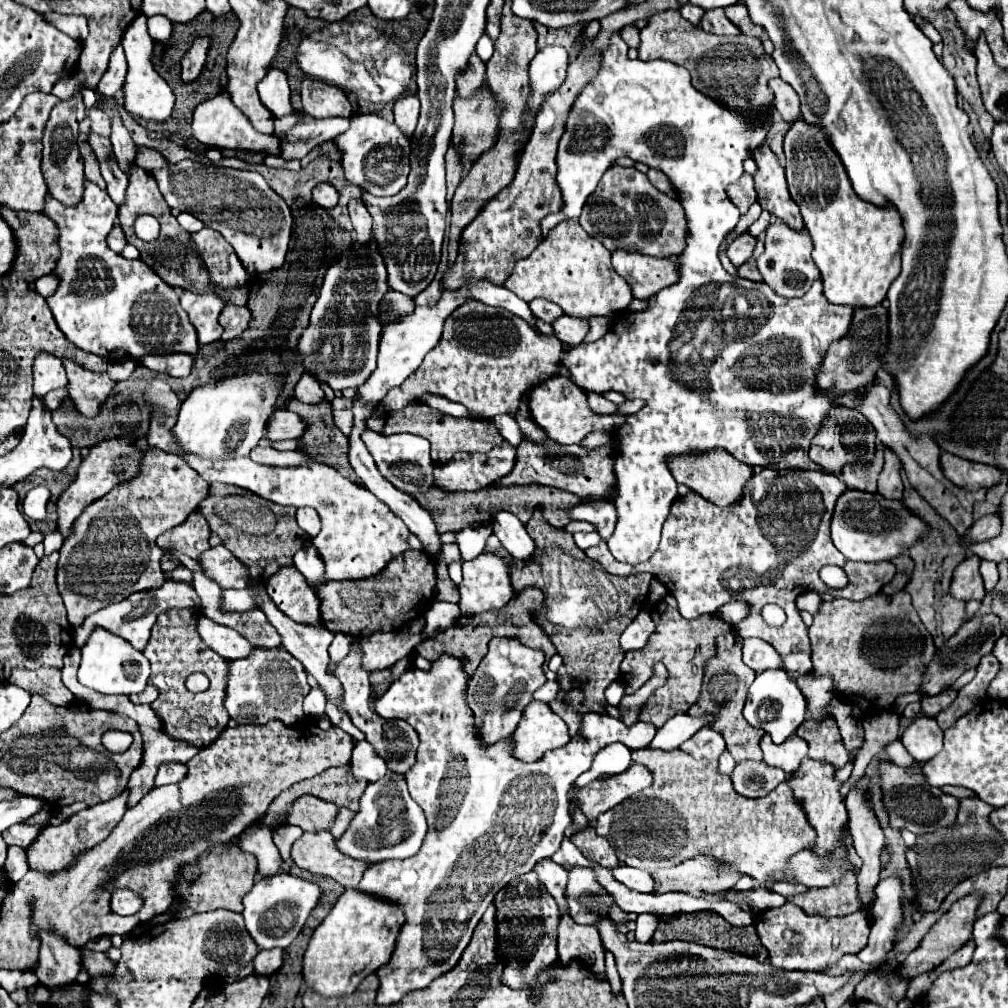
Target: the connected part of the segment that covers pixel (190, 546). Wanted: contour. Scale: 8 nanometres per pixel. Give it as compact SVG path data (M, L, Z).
M196 510L180 526L160 534L158 546L160 548L174 548L176 552L196 560L200 556L200 552L210 548L208 538L210 538L210 528L208 528L204 516Z

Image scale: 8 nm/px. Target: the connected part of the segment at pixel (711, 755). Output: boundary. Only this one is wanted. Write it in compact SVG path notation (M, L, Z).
M700 728L692 738L688 738L680 750L684 750L686 754L692 754L692 758L700 758L700 760L718 760L724 752L724 738L710 730L710 728Z

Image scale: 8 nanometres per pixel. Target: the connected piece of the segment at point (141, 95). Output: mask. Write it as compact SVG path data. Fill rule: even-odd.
M138 14L132 24L128 26L128 30L125 30L122 38L122 46L128 62L128 74L126 74L126 80L124 80L124 86L122 86L122 90L124 90L122 108L134 118L164 124L172 116L174 92L168 86L168 82L154 70L154 64L152 64L154 44L156 42L150 38L148 28L146 28L146 16Z

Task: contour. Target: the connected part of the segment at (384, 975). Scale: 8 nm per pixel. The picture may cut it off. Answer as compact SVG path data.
M440 654L428 670L410 668L374 702L374 710L382 718L402 718L420 736L416 764L406 772L404 778L408 782L410 796L418 802L428 820L428 834L416 856L408 860L384 860L372 864L370 870L364 872L364 878L358 886L364 894L398 904L406 916L390 962L376 970L380 980L376 994L378 1006L394 1006L408 992L424 990L430 982L452 970L496 892L502 890L512 878L530 872L540 858L550 858L560 848L566 828L570 826L568 794L572 784L592 766L596 754L604 746L622 742L632 750L640 750L646 748L656 734L656 726L648 726L646 722L638 722L636 726L628 728L606 712L580 714L580 730L576 738L572 738L564 748L546 752L540 762L520 762L518 758L512 758L512 736L504 742L496 742L496 746L480 746L480 738L476 738L478 726L466 700L470 678L464 670L464 664L464 656Z

